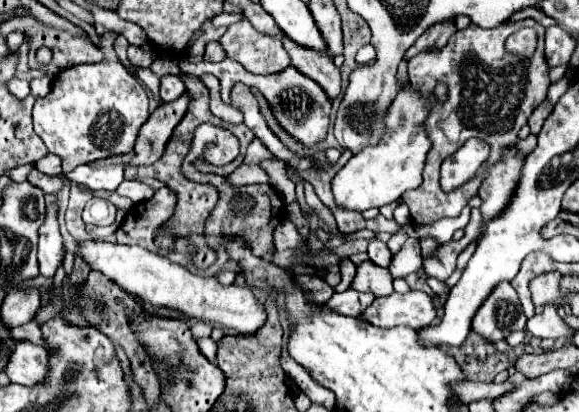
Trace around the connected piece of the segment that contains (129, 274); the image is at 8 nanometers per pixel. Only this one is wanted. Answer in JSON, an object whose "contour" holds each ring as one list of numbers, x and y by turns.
{"contour":[[83,242,81,254,87,266,105,274,113,282,117,282,123,290,137,294,141,300,153,306,175,308,189,318,235,328,243,334,257,332,267,320,267,314,263,306,257,302,251,288,237,286,237,284,223,286,217,278,195,276,187,268,175,262,169,262,167,258,155,252,149,252,141,246,121,246,111,242]]}

